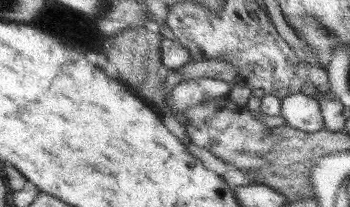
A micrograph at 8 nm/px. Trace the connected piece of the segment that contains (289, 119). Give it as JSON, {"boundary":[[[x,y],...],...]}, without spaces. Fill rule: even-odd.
{"boundary":[[[303,93],[282,99],[279,115],[288,126],[302,132],[318,132],[325,128],[320,103]]]}

